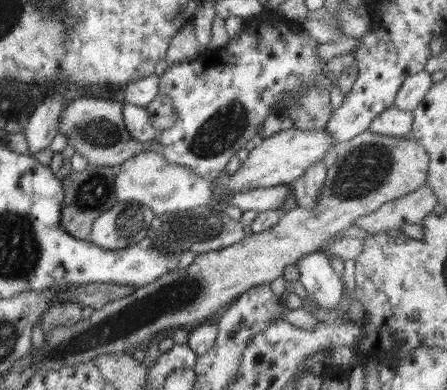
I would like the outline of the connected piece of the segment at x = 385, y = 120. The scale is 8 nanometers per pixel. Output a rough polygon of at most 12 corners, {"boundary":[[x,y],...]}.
{"boundary":[[390,107],[367,131],[410,138],[412,111]]}

